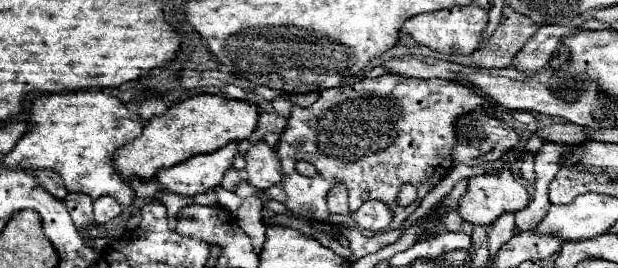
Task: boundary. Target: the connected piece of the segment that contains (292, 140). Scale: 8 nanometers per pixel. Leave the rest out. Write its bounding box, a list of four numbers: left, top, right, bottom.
[264,75,482,229]

